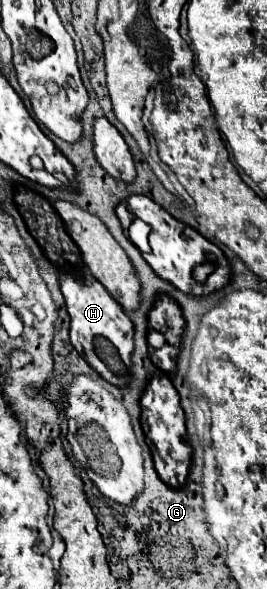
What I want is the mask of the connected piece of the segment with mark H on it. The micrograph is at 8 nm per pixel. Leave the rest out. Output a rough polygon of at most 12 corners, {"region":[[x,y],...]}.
{"region":[[60,270],[72,346],[110,384],[96,356],[106,336],[130,366],[134,324],[90,272],[86,284]]}

